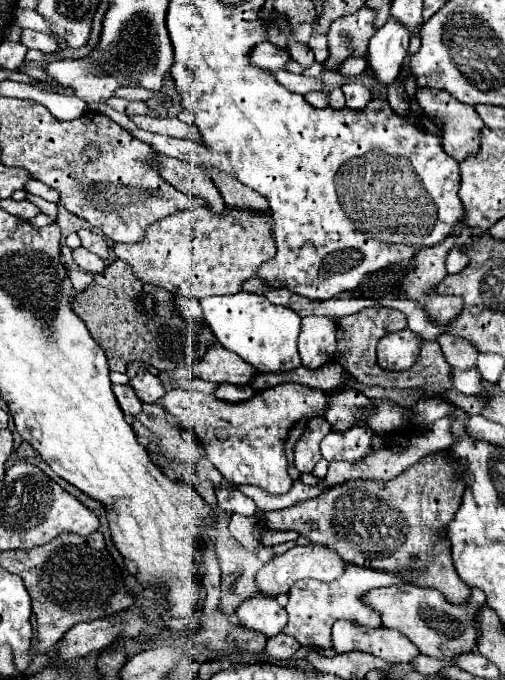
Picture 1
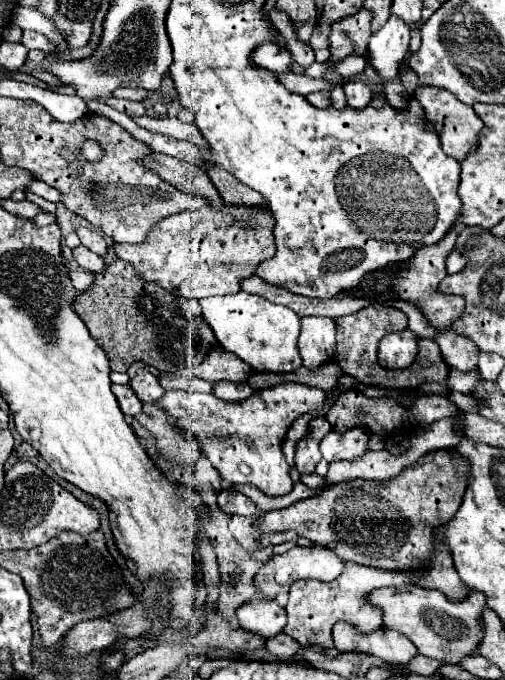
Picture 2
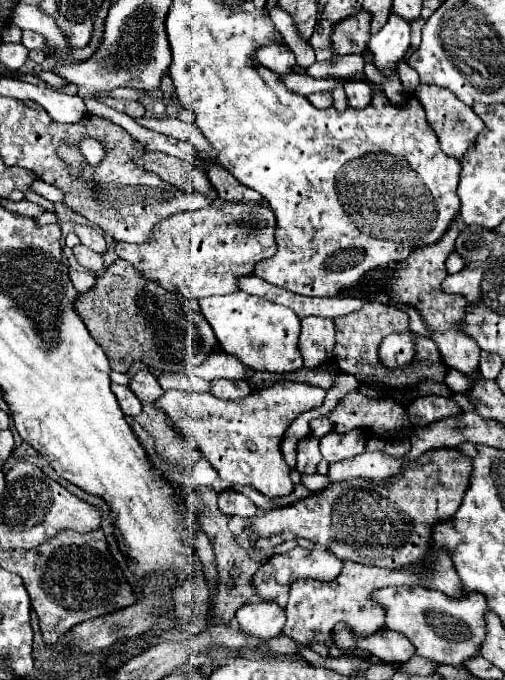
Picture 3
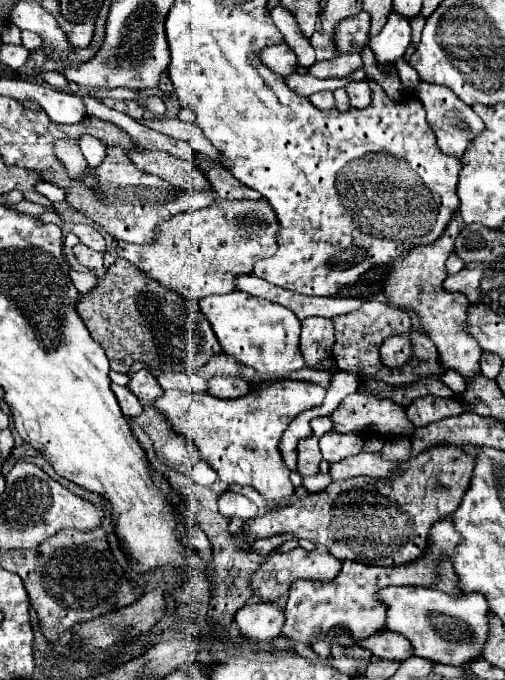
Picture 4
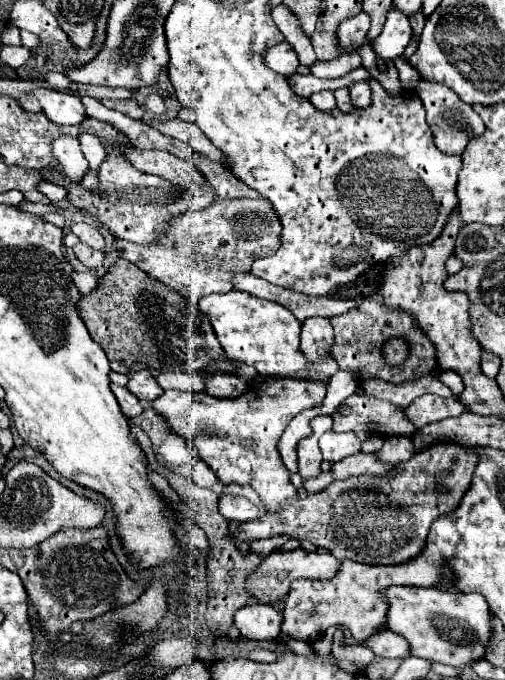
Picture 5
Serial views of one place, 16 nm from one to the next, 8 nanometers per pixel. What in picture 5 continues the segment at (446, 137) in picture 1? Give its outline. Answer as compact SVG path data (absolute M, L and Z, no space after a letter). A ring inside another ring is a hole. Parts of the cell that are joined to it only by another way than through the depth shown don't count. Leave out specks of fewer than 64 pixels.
M420 80L418 88L416 88L416 96L422 100L424 108L426 108L426 122L434 132L436 138L436 146L444 152L444 154L454 154L460 156L464 152L464 148L468 146L468 142L476 136L480 136L486 126L480 120L480 116L474 112L474 108L470 104L464 104L456 92L452 92L450 88L442 86L442 84L434 84L434 82L426 82Z

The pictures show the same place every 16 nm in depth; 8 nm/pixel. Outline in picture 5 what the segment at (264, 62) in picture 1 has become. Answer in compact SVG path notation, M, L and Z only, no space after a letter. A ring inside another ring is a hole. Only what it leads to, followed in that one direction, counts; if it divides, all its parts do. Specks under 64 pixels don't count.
M282 42L278 46L268 48L268 52L264 52L264 62L274 70L280 72L284 76L290 76L298 70L298 56L296 52L290 48L288 42Z

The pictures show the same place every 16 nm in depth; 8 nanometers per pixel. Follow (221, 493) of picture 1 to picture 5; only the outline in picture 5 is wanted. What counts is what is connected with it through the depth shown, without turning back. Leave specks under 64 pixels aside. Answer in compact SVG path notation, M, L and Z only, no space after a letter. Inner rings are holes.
M232 494L220 496L218 508L220 508L220 514L222 514L224 518L228 518L228 520L248 522L248 520L254 520L254 518L260 516L258 508L256 508L250 500L242 498L242 496L232 496Z

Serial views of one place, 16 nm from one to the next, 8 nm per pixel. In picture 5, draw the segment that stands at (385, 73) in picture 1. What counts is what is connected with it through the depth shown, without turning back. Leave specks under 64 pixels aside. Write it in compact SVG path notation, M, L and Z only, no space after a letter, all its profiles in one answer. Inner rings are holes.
M392 8L388 12L384 30L380 32L380 36L376 36L370 46L376 52L376 58L384 64L394 62L396 58L400 58L410 42L412 36L412 28L408 22L408 16L404 16L402 12L398 12L396 8Z

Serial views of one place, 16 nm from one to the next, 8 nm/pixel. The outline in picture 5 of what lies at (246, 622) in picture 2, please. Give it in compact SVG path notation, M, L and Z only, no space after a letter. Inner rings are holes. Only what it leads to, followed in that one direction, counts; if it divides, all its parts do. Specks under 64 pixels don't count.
M248 604L234 616L240 634L252 640L272 640L280 634L284 616L274 604Z

